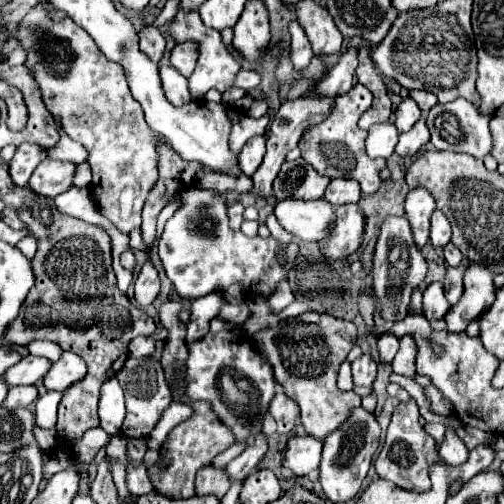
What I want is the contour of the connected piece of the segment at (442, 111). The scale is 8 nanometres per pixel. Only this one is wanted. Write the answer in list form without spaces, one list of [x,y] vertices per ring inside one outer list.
[[[455,99],[445,105],[437,103],[427,115],[427,127],[431,131],[431,143],[435,149],[467,153],[467,155],[473,155],[475,159],[485,159],[485,155],[493,151],[489,121],[491,121],[491,115],[481,113],[479,107],[475,107],[467,99]]]

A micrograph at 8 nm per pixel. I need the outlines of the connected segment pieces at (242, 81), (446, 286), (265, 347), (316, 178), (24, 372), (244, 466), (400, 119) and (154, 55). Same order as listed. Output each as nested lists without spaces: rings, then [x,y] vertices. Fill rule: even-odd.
[[[241,71],[241,73],[237,75],[235,87],[243,87],[245,91],[251,91],[251,89],[255,89],[259,83],[261,83],[261,75],[259,75],[257,71]]]
[[[467,259],[461,261],[459,267],[447,267],[447,275],[445,275],[445,281],[443,281],[443,291],[445,291],[445,297],[449,301],[449,305],[455,305],[459,301],[459,297],[463,295],[463,271],[465,267],[469,265]]]
[[[309,311],[283,319],[277,327],[261,329],[253,339],[257,349],[273,365],[275,377],[283,385],[285,393],[297,401],[307,435],[323,441],[329,431],[335,431],[345,421],[345,415],[349,415],[353,407],[361,405],[361,397],[357,393],[341,391],[337,387],[339,365],[347,359],[347,353],[357,339],[357,327],[353,323],[327,313]]]
[[[305,159],[285,161],[273,181],[273,195],[277,199],[321,199],[329,177],[319,175]]]
[[[27,355],[17,365],[13,365],[3,375],[3,379],[9,387],[13,387],[13,385],[35,385],[39,379],[43,379],[47,375],[49,367],[51,367],[49,359]]]
[[[257,435],[255,443],[249,445],[241,455],[237,455],[227,467],[225,467],[225,473],[229,475],[231,483],[237,483],[237,481],[243,481],[247,475],[251,475],[257,467],[257,463],[263,459],[267,451],[267,439],[265,435]]]
[[[411,97],[403,99],[401,105],[399,105],[397,111],[395,111],[395,127],[397,127],[397,131],[399,131],[399,133],[409,131],[419,117],[421,117],[419,105],[417,105]]]
[[[145,25],[139,31],[139,39],[141,39],[141,43],[139,43],[141,51],[147,53],[153,61],[159,61],[163,55],[163,49],[165,49],[165,37],[159,33],[159,29]]]

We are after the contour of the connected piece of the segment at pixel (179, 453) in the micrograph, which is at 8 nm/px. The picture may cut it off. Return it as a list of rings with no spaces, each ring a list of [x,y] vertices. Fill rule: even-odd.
[[[173,391],[173,401],[189,405],[193,409],[193,415],[187,421],[179,423],[169,433],[169,437],[161,445],[157,463],[147,467],[147,473],[149,473],[149,479],[153,483],[153,489],[159,495],[165,495],[171,499],[187,499],[187,497],[195,495],[197,471],[201,467],[205,467],[207,463],[211,463],[229,445],[233,445],[235,439],[233,439],[233,433],[217,419],[217,415],[213,415],[213,411],[209,411],[209,403],[193,403],[181,391]]]

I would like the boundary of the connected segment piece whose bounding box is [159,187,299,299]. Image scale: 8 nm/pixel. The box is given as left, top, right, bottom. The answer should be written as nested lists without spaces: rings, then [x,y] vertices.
[[[191,187],[183,195],[185,205],[165,223],[165,231],[159,239],[159,257],[165,267],[167,277],[173,281],[179,297],[197,299],[211,291],[225,289],[231,283],[239,283],[249,293],[259,293],[269,297],[277,283],[287,277],[287,271],[297,257],[297,245],[289,243],[287,257],[289,263],[281,267],[275,257],[277,241],[273,237],[247,239],[241,231],[229,229],[227,207],[221,203],[221,197],[215,191],[205,191],[199,187]]]

